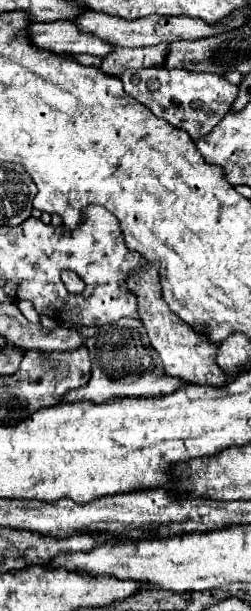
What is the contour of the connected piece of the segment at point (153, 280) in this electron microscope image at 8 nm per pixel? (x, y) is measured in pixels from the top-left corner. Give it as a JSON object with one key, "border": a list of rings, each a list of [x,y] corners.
{"border":[[[146,264],[140,272],[132,274],[128,278],[128,290],[138,296],[140,306],[140,320],[148,332],[150,344],[160,354],[160,360],[164,364],[166,376],[174,376],[188,384],[202,384],[202,386],[226,386],[226,376],[216,364],[216,352],[218,346],[208,342],[202,334],[194,332],[190,324],[180,320],[176,314],[170,312],[168,304],[162,298],[162,286],[158,276],[158,266]]]}

